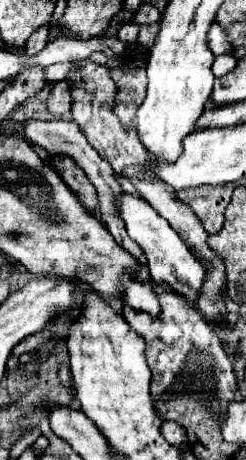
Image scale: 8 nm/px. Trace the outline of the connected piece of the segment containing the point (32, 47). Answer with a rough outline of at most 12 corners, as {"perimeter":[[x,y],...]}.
{"perimeter":[[52,18],[36,34],[32,34],[24,52],[28,56],[38,54],[48,40],[48,28]]}

